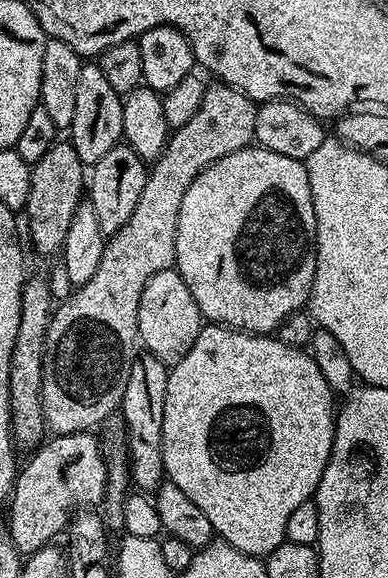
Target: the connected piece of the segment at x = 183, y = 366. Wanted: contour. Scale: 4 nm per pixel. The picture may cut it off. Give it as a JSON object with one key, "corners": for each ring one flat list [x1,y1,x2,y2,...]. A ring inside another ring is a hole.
{"corners":[[208,323,201,326,194,345,190,345,190,353,186,353,186,357,182,357,177,363,171,364,166,381,166,405,162,409,162,453,165,476,171,483,178,485,178,489,182,489,182,493,186,493,186,497,190,497,190,501,194,501,194,505,198,505,198,509,206,513,206,517,210,517,213,532,223,542,242,553,266,557,274,549,278,549,280,543,285,542,286,521,290,521,290,513,294,513,298,505,309,502,315,496,318,481,322,481,322,473,332,452,335,432,334,393,326,377,322,377,322,369,318,369,318,365,307,350,283,343,279,337,251,335,249,331,236,331,233,327]]}

